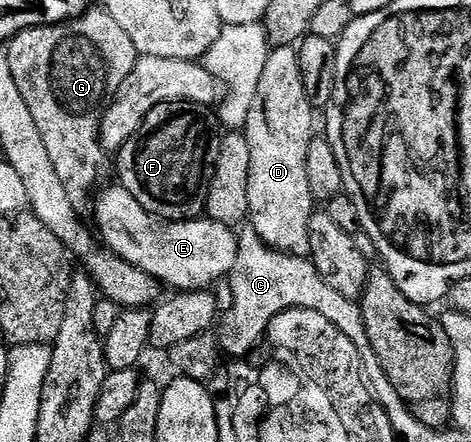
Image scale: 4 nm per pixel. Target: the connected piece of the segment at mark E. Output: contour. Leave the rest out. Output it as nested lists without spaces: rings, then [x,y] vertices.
[[[119,183],[113,185],[113,189],[106,190],[96,201],[96,221],[100,224],[101,233],[99,236],[112,252],[134,267],[146,271],[165,286],[173,285],[173,290],[176,291],[204,291],[212,287],[208,285],[214,284],[219,277],[221,280],[231,273],[233,259],[238,255],[240,246],[237,234],[231,228],[211,219],[177,221],[172,229],[168,229],[168,225],[156,225],[156,221],[148,221],[148,217],[144,217],[142,203],[138,203],[130,191],[126,191]]]

